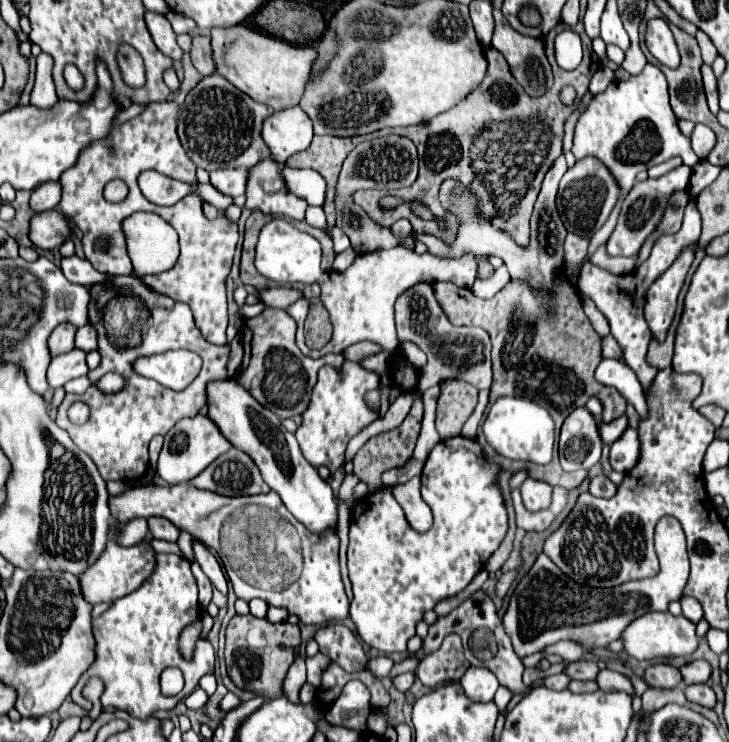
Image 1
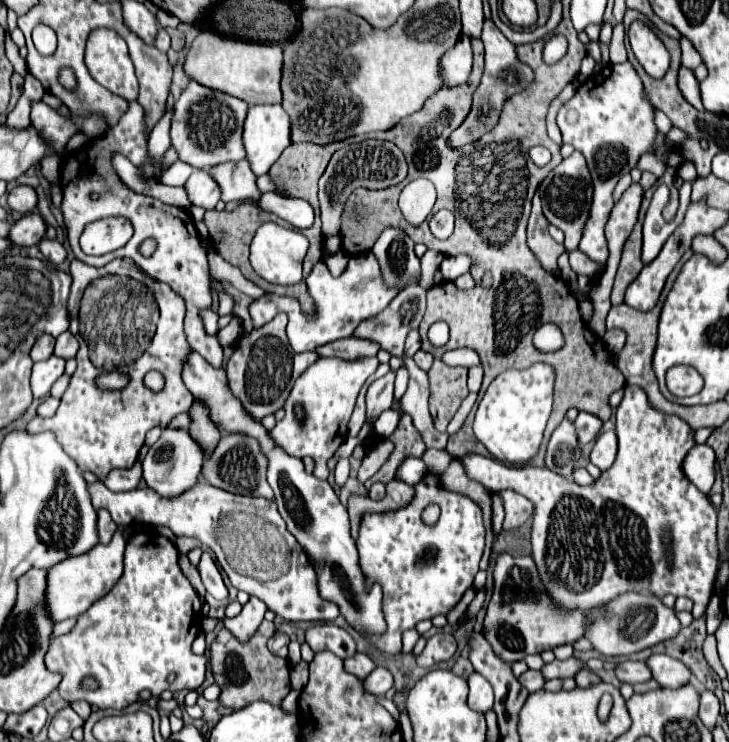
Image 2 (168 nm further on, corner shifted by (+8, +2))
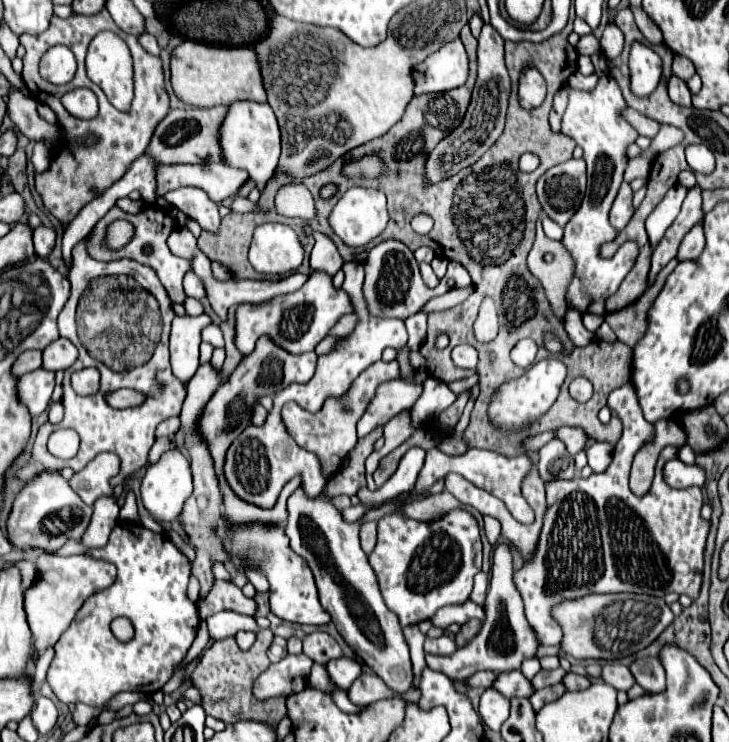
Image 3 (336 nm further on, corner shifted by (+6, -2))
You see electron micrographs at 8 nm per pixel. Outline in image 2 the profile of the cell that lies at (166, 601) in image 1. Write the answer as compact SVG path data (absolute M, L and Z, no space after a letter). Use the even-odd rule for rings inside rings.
M154 528L140 530L130 534L124 552L124 574L114 584L114 588L96 600L84 614L78 616L76 626L50 642L44 664L50 672L62 674L58 684L58 692L66 702L86 700L96 708L126 708L136 702L142 690L150 690L152 696L160 696L160 692L170 690L194 690L204 682L206 674L206 658L192 654L192 642L202 630L202 600L182 574L178 564L180 552L174 542L158 534ZM170 674L176 674L174 682L168 682ZM92 676L98 682L96 690L82 688L82 680Z

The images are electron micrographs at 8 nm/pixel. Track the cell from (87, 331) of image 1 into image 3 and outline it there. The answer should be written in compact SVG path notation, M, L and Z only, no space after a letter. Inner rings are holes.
M58 338L56 342L52 342L46 350L44 350L44 358L42 358L42 368L58 372L58 370L66 370L70 368L78 358L78 350L74 348L74 344L66 338Z

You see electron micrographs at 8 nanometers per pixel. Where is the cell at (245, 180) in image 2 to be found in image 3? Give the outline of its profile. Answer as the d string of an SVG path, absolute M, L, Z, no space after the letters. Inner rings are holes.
M174 164L174 166L158 166L158 196L176 190L180 186L196 186L206 190L206 194L220 204L228 196L236 196L240 186L246 184L250 176L244 170L226 166L226 164Z

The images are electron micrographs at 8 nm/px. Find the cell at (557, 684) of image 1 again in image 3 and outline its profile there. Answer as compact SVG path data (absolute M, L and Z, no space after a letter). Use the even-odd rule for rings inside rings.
M520 670L498 674L494 688L500 690L506 698L512 698L512 696L530 698L530 694L534 694L534 686L530 686L530 680Z

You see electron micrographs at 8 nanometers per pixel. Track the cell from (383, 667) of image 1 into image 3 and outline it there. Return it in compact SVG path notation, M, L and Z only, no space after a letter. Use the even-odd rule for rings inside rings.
M338 658L338 660L330 660L326 664L326 670L332 678L332 682L342 688L342 690L348 690L352 686L352 682L362 674L362 664L354 658Z

